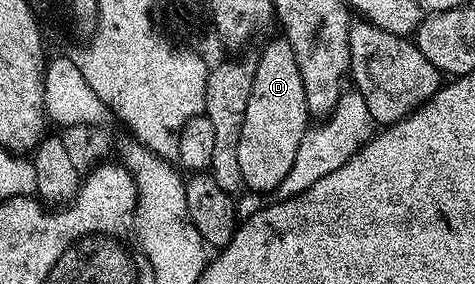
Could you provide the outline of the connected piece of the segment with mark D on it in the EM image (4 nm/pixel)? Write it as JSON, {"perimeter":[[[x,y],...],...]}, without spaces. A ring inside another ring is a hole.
{"perimeter":[[[282,37],[271,39],[263,47],[263,52],[255,59],[253,89],[249,92],[249,106],[245,108],[245,121],[241,125],[241,141],[237,141],[237,161],[241,165],[243,187],[251,193],[274,192],[289,177],[293,161],[297,158],[297,149],[301,137],[305,137],[309,126],[309,112],[305,105],[305,81],[301,81],[301,69],[293,49]]]}

